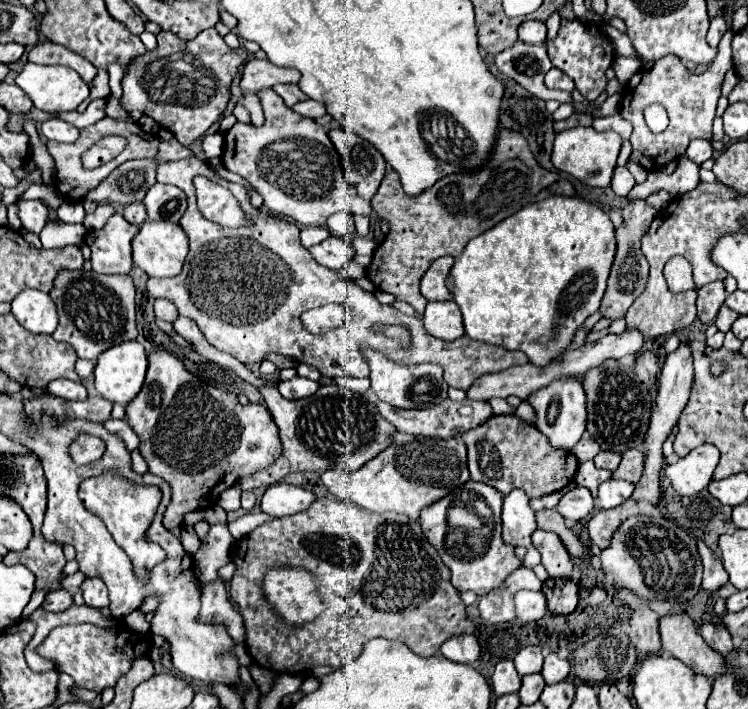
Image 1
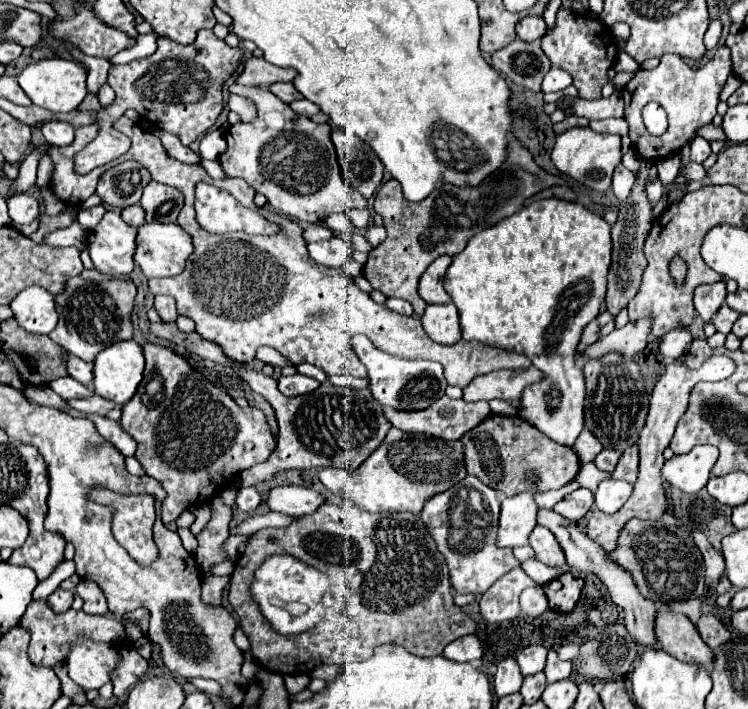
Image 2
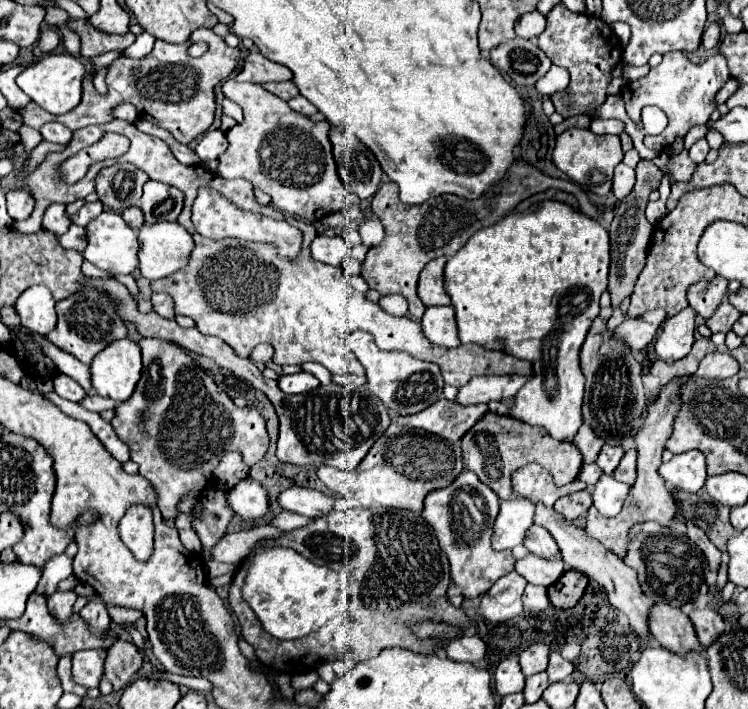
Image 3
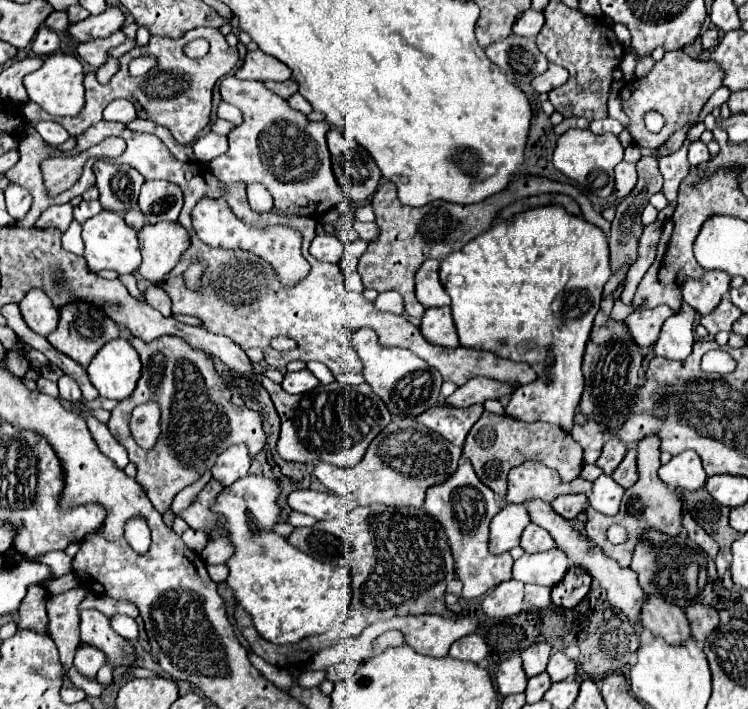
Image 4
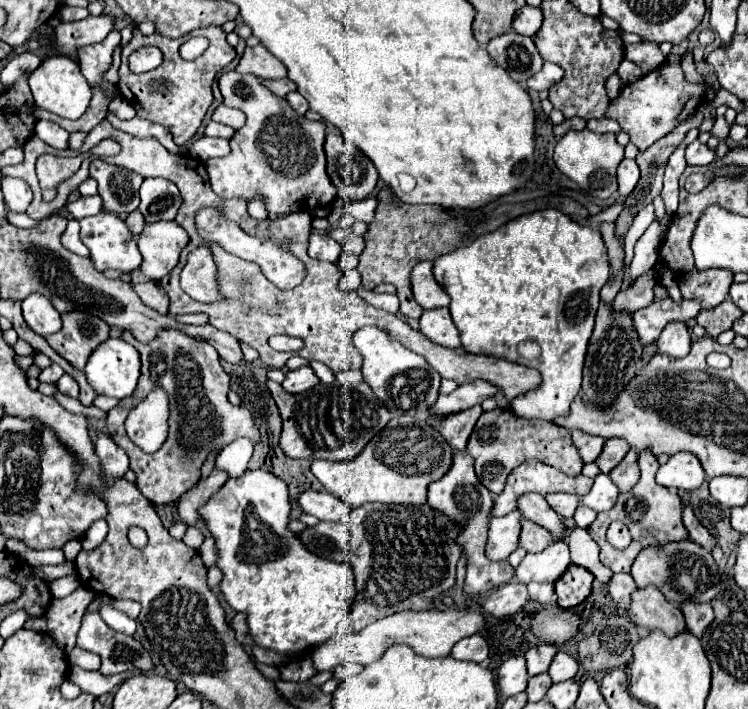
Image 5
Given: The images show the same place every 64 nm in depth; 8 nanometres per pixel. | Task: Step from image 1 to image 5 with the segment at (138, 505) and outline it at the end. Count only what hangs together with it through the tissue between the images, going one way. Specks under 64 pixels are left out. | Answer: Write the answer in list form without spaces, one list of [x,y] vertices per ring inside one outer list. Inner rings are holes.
[[[132,526],[132,528],[128,530],[128,540],[133,546],[139,549],[142,549],[148,544],[148,536],[146,536],[146,532],[144,532],[140,526]]]

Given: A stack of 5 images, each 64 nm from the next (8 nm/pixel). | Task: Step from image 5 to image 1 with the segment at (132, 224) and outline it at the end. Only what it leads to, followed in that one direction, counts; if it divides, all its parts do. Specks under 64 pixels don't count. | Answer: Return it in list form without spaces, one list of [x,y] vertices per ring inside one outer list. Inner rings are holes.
[[[132,202],[132,204],[124,206],[122,214],[124,214],[124,218],[126,218],[128,222],[132,222],[132,224],[136,224],[136,226],[144,224],[146,218],[148,218],[148,212],[144,210],[144,204],[142,204],[142,202]]]

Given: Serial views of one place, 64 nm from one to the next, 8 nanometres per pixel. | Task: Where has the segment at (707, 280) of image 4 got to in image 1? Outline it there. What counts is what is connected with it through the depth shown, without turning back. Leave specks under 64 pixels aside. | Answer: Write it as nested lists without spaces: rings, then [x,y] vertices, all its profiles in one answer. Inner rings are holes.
[[[712,282],[712,284],[706,284],[700,292],[698,292],[698,318],[704,322],[704,324],[710,324],[720,306],[724,304],[726,300],[726,292],[724,292],[724,284],[722,282]]]

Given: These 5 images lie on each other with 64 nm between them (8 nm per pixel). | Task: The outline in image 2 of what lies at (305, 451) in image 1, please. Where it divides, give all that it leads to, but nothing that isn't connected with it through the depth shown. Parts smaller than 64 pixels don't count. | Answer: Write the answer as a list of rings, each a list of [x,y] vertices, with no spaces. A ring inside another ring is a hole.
[[[244,366],[240,376],[252,386],[254,392],[262,394],[276,412],[280,426],[278,448],[268,462],[242,472],[238,478],[240,486],[256,486],[260,482],[272,480],[274,474],[294,468],[344,468],[356,470],[386,438],[390,422],[382,414],[382,406],[372,398],[368,390],[356,390],[356,396],[350,388],[338,388],[330,382],[320,384],[312,394],[286,398],[278,392],[276,380],[254,372],[250,366]]]

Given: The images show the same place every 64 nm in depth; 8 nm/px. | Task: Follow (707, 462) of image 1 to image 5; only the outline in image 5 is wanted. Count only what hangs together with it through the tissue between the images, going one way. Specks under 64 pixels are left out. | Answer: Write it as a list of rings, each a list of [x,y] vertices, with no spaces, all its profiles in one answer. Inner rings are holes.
[[[682,452],[670,456],[670,460],[660,466],[656,482],[666,488],[696,490],[704,482],[704,470],[692,452]]]

